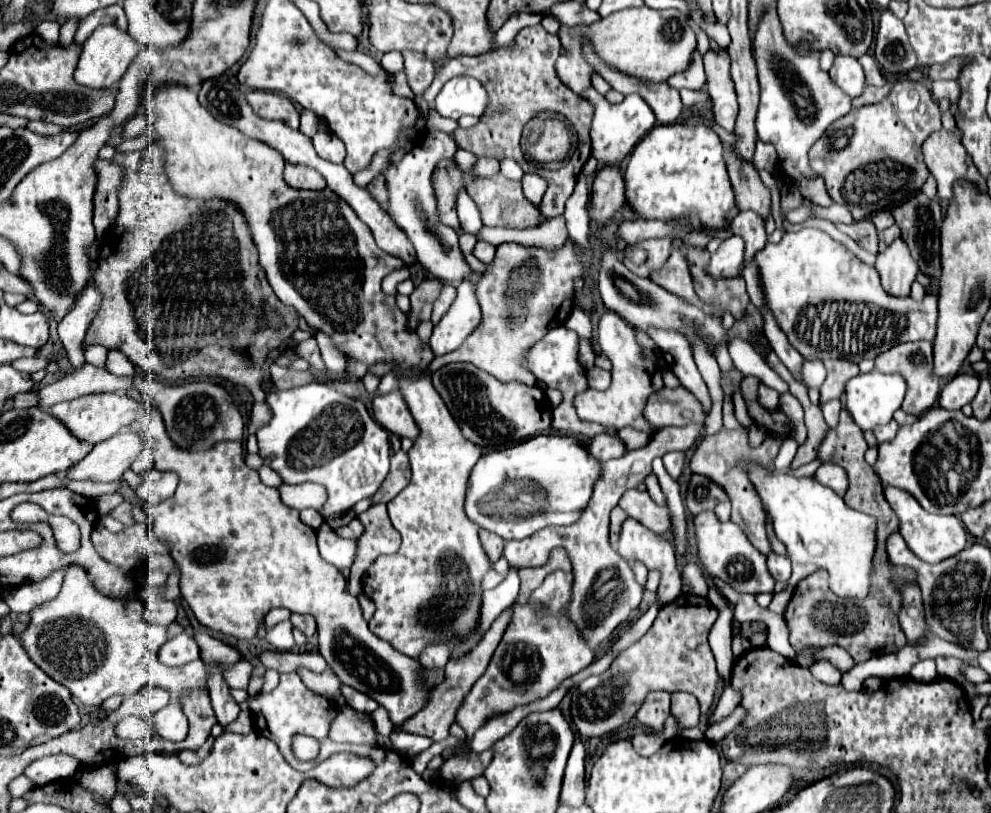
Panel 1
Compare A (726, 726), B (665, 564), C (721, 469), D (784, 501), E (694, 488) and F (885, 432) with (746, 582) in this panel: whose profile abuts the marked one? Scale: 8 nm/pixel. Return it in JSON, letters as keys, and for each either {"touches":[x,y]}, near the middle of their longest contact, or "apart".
{"A":"apart","B":"apart","C":{"touches":[747,537]},"D":"apart","E":{"touches":[702,511]},"F":"apart"}

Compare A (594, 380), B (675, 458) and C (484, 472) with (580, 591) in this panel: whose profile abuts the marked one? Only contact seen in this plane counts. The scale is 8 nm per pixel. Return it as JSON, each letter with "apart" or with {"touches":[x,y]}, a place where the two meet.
{"A":"apart","B":{"touches":[673,450]},"C":{"touches":[564,525]}}

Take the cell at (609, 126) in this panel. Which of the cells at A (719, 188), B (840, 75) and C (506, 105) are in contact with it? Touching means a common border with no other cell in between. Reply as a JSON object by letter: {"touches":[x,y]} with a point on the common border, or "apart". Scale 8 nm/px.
{"A":{"touches":[638,141]},"B":"apart","C":{"touches":[585,99]}}

